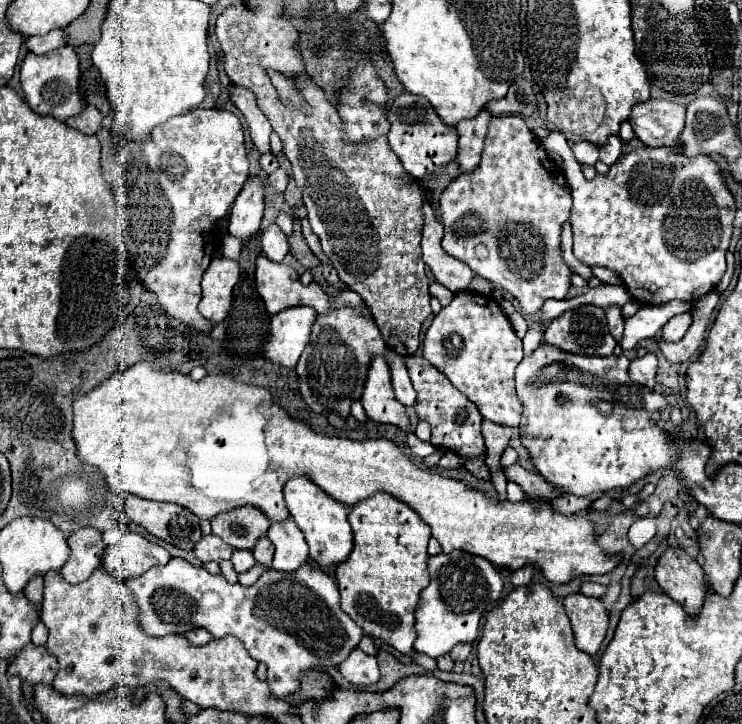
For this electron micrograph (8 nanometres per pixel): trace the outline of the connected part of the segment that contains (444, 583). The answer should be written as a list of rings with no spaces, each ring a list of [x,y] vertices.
[[[461,550],[449,554],[429,556],[431,582],[421,592],[415,610],[415,650],[431,658],[447,654],[459,642],[475,642],[479,636],[479,622],[485,612],[485,604],[497,602],[503,592],[503,580],[499,570],[481,556],[473,556]]]

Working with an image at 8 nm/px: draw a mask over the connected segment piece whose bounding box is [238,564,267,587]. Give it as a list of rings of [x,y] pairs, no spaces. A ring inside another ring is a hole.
[[[257,564],[253,568],[251,568],[251,570],[239,574],[238,582],[245,587],[249,587],[254,584],[259,578],[259,576],[265,571],[267,571],[267,568]]]

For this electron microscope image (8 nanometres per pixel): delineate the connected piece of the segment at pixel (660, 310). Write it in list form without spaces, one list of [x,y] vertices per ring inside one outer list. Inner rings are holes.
[[[671,300],[657,306],[643,306],[635,316],[625,320],[625,330],[619,346],[623,350],[633,350],[639,340],[653,338],[659,328],[663,328],[663,322],[667,322],[671,316],[677,316],[681,312],[691,310],[691,302],[683,300]]]

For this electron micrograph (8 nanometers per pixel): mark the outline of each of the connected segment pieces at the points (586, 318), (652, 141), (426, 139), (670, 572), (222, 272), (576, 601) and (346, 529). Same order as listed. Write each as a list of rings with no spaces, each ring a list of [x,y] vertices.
[[[603,308],[569,310],[553,320],[545,332],[545,342],[569,354],[609,356],[615,338],[609,334]]]
[[[649,100],[637,104],[631,112],[633,132],[649,148],[657,146],[681,148],[685,110],[687,110],[685,104],[669,100]]]
[[[409,92],[399,94],[387,108],[389,118],[389,146],[403,162],[405,170],[415,178],[425,178],[437,168],[449,164],[457,154],[457,132],[441,122],[433,106],[423,96],[413,96]]]
[[[669,548],[655,566],[655,580],[665,594],[691,614],[691,618],[697,618],[707,594],[705,572],[697,560],[681,548]]]
[[[213,258],[203,274],[203,298],[199,312],[211,322],[219,324],[227,318],[233,302],[233,286],[239,280],[239,264],[229,258]]]
[[[571,594],[563,600],[563,606],[573,626],[575,646],[585,654],[595,656],[601,648],[609,624],[603,602],[583,594]]]
[[[305,476],[291,478],[285,484],[283,492],[285,492],[285,502],[287,502],[291,518],[305,534],[305,540],[311,550],[311,558],[319,566],[337,566],[343,560],[347,560],[351,554],[351,548],[353,548],[353,532],[351,532],[351,524],[347,520],[349,508],[339,504],[337,500],[333,500],[329,494],[325,494],[319,486],[315,486]]]

